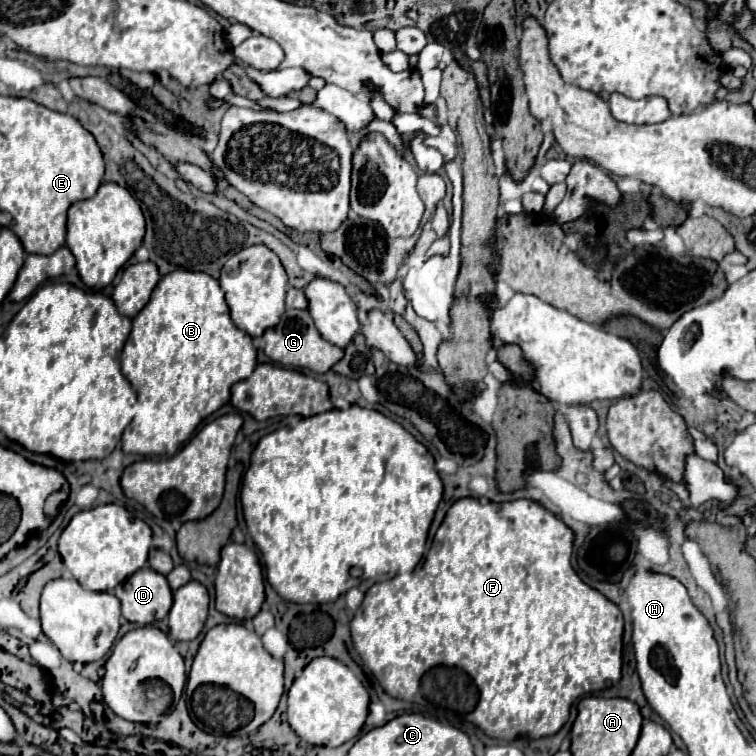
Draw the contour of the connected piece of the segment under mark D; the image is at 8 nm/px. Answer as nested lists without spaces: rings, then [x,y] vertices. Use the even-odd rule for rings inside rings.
[[[148,567],[136,571],[114,593],[122,603],[124,619],[138,625],[162,621],[174,603],[166,577]]]

